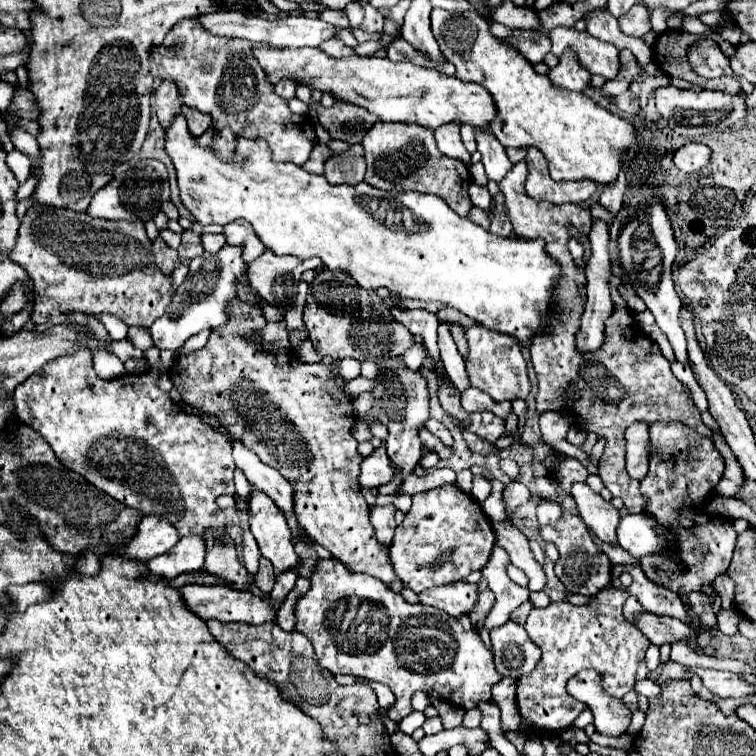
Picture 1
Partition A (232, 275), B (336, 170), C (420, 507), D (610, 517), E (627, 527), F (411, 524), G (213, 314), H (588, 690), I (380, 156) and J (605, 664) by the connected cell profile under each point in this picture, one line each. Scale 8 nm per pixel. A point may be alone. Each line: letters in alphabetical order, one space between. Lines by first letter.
A G
B
C F
D
E
H
I
J

